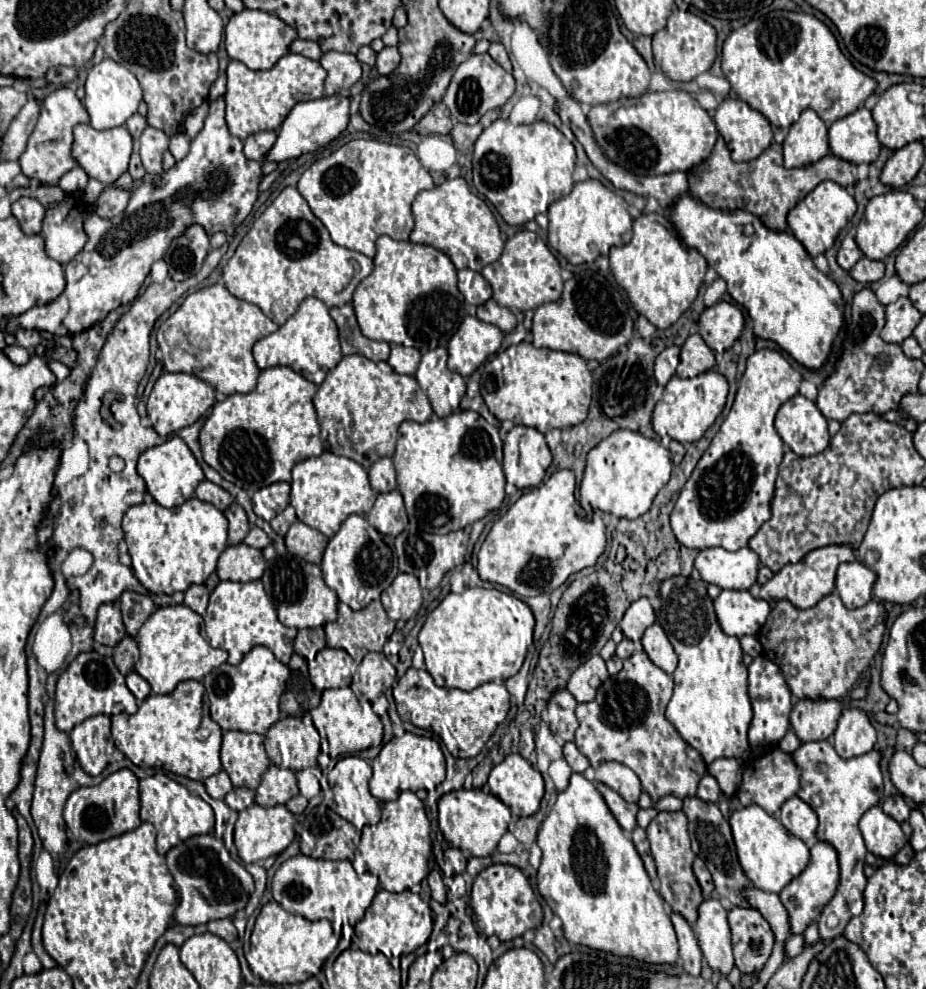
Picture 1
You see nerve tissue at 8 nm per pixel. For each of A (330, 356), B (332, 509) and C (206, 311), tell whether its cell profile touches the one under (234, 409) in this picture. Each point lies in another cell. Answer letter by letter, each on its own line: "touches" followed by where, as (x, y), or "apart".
A: touches (294, 371)
B: touches (303, 460)
C: touches (245, 392)

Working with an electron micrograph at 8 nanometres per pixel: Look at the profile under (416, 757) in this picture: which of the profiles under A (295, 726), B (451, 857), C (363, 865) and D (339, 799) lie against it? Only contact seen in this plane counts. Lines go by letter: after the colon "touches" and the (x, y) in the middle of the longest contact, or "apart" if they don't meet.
A: apart
B: apart
C: touches (399, 795)
D: touches (369, 787)

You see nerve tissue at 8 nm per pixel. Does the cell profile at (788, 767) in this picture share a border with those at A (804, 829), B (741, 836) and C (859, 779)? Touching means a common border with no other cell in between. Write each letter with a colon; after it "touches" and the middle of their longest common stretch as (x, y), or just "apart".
A: touches (784, 802)
B: touches (758, 806)
C: touches (799, 773)

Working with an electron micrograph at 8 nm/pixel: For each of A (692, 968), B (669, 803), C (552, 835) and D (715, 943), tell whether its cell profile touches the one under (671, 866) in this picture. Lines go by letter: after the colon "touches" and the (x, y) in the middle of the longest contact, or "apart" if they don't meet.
A: touches (683, 918)
B: touches (671, 811)
C: touches (663, 899)
D: touches (698, 913)

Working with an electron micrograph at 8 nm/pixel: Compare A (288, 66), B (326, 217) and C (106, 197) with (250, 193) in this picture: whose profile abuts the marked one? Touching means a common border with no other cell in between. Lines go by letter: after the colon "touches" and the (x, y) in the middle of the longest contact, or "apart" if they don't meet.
A: touches (226, 122)
B: apart
C: touches (112, 216)

